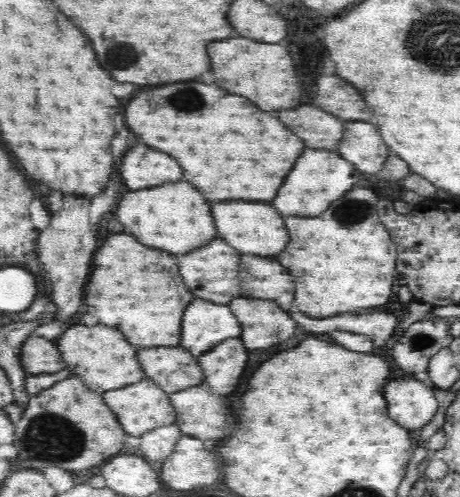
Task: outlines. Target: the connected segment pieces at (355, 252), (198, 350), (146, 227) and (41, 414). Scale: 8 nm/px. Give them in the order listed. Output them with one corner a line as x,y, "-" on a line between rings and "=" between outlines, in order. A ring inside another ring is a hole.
356,186
334,200
320,216
282,218
290,240
276,258
294,278
294,307
312,317
327,317
336,312
378,310
388,302
395,280
400,279
397,272
394,274
394,254
397,250
394,250
390,235
380,224
376,204
378,198
370,188
=
192,298
182,314
179,345
197,357
225,338
239,338
239,324
227,305
=
184,180
166,186
124,192
117,201
114,212
118,222
124,226
124,232
134,234
142,246
152,250
186,254
216,238
206,200
=
68,375
60,381
53,382
44,390
28,396
21,417
13,423
14,448
25,458
49,460
57,468
74,472
95,472
98,466
126,447
125,433
119,425
115,414
102,400
100,393
90,390
79,377

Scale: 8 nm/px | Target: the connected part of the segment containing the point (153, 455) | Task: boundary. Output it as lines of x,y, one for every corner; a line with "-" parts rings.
174,422
159,426
141,434
140,446
136,448
143,459
157,466
168,454
172,454
175,442
183,435

